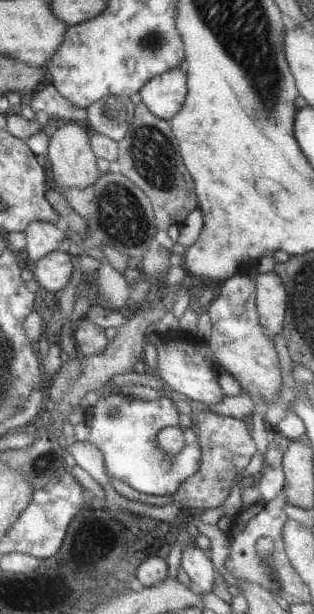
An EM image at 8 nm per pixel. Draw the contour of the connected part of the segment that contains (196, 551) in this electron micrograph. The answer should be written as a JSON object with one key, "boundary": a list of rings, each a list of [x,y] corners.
{"boundary":[[[190,545],[182,551],[179,567],[186,572],[192,586],[197,588],[199,592],[213,591],[215,570],[204,550]]]}

